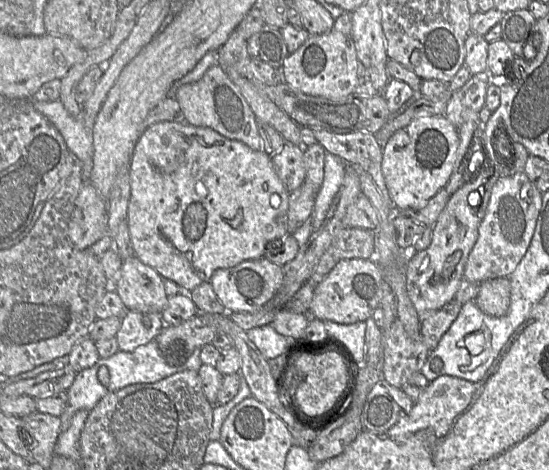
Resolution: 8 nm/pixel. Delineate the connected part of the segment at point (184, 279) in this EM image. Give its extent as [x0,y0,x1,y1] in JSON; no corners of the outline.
[127,121,289,290]

